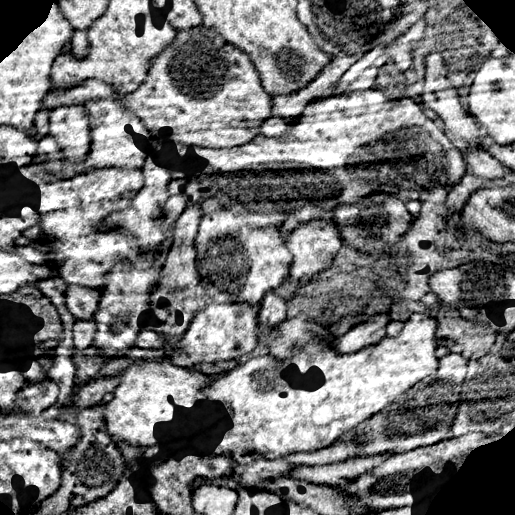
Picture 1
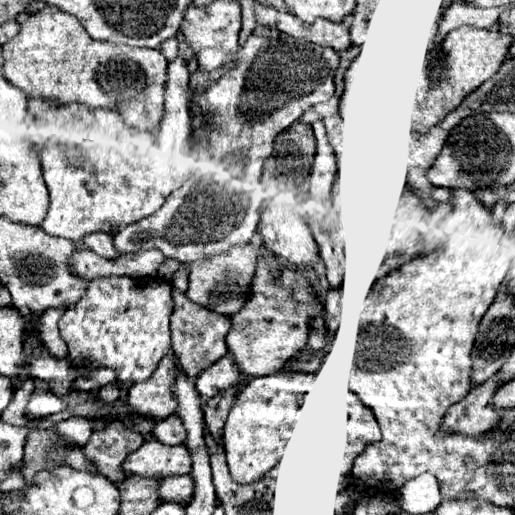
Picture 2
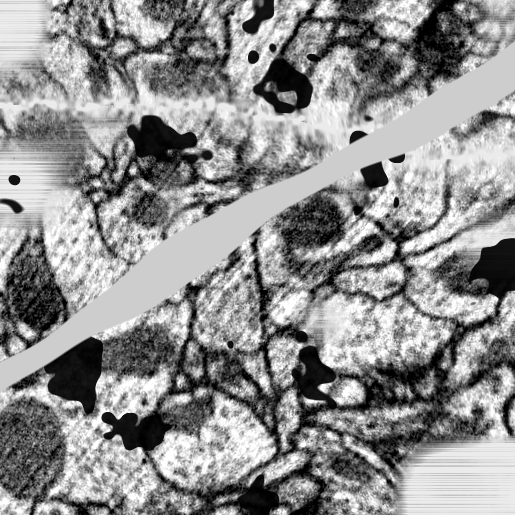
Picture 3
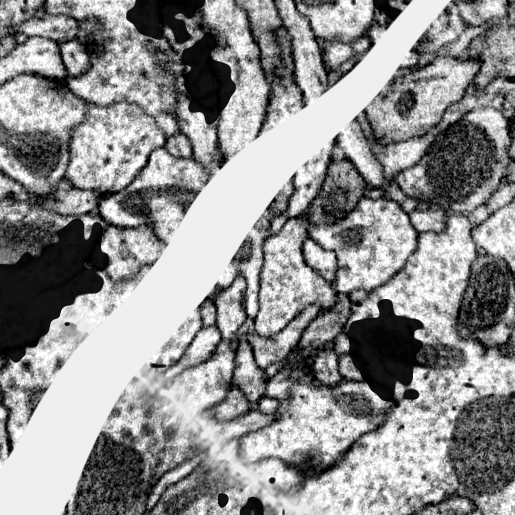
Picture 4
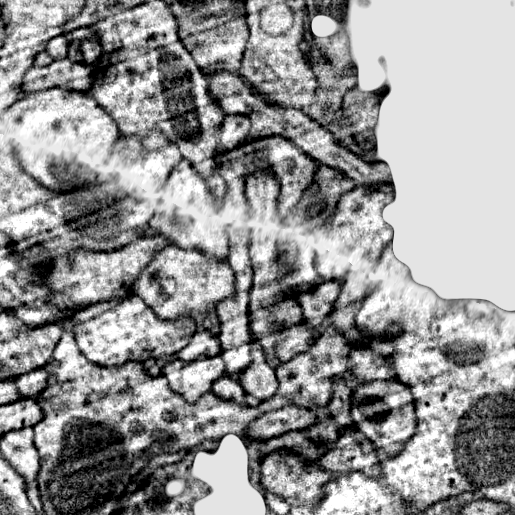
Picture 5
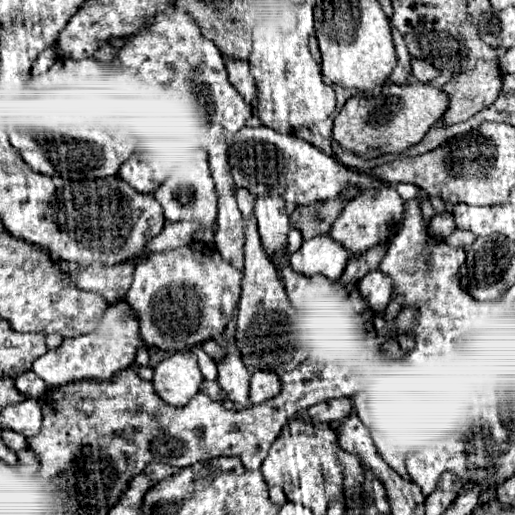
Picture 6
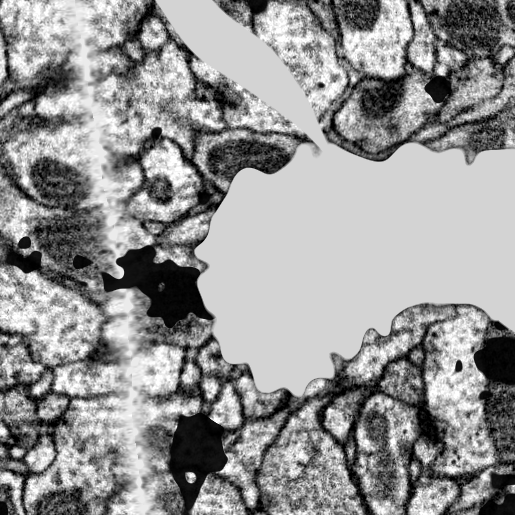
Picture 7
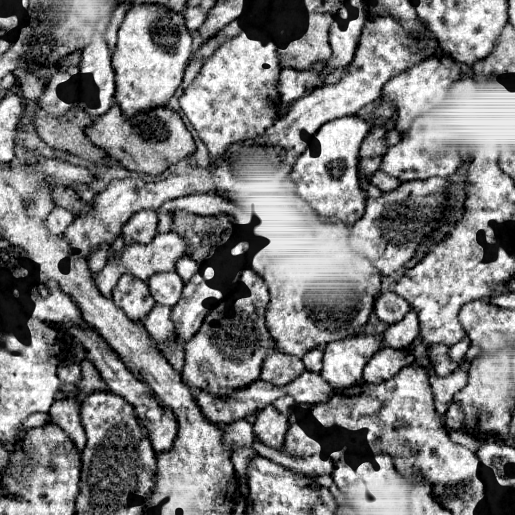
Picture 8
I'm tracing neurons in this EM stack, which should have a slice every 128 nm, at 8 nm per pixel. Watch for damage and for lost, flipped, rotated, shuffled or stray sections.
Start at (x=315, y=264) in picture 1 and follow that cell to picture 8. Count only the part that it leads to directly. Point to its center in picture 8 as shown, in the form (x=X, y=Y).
(x=142, y=261)

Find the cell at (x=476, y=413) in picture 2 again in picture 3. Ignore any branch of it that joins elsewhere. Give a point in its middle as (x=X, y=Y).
(x=14, y=346)

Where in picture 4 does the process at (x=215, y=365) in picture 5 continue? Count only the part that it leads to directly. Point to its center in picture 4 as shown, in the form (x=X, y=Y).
(x=203, y=387)

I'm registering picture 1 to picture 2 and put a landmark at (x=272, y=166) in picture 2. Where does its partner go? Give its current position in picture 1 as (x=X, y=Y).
(x=351, y=219)

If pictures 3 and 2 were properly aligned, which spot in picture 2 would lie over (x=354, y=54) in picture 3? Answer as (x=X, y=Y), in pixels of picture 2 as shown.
(x=144, y=73)

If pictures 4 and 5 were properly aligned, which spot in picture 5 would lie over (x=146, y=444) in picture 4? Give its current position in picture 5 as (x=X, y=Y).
(x=124, y=424)

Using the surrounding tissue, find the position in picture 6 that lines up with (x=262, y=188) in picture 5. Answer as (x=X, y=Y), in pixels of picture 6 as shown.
(x=269, y=189)

